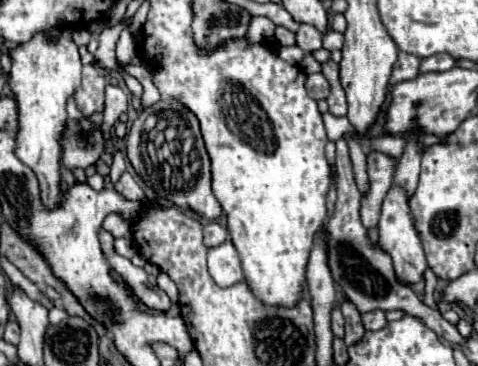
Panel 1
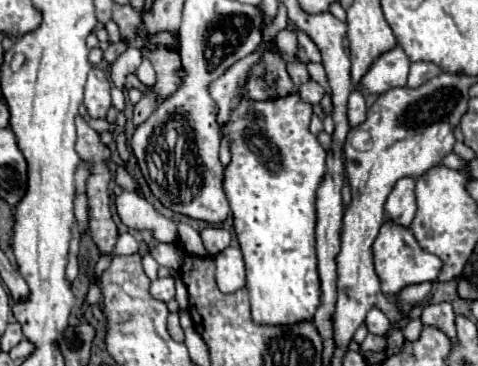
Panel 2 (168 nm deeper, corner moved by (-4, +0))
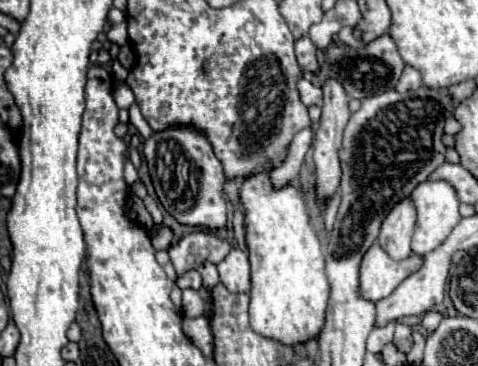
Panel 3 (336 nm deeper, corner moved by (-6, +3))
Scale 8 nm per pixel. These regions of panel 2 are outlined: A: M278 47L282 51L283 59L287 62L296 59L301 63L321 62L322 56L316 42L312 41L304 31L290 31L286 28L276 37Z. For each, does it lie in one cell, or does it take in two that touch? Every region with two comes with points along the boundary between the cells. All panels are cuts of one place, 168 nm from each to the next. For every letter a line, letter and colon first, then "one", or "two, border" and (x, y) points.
A: two, border (295, 31), (298, 47), (296, 58)

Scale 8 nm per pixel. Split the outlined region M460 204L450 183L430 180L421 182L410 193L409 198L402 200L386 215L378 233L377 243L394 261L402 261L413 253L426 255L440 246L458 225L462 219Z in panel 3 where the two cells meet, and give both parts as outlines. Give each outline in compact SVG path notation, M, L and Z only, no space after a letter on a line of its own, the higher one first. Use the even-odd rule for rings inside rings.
M426 180L418 184L410 193L409 199L416 209L416 225L411 241L411 249L416 255L426 255L428 252L440 246L455 226L458 225L462 216L459 212L460 201L451 184L445 181Z
M406 198L394 206L382 221L377 243L394 261L402 261L413 255L411 241L416 217L416 209Z

